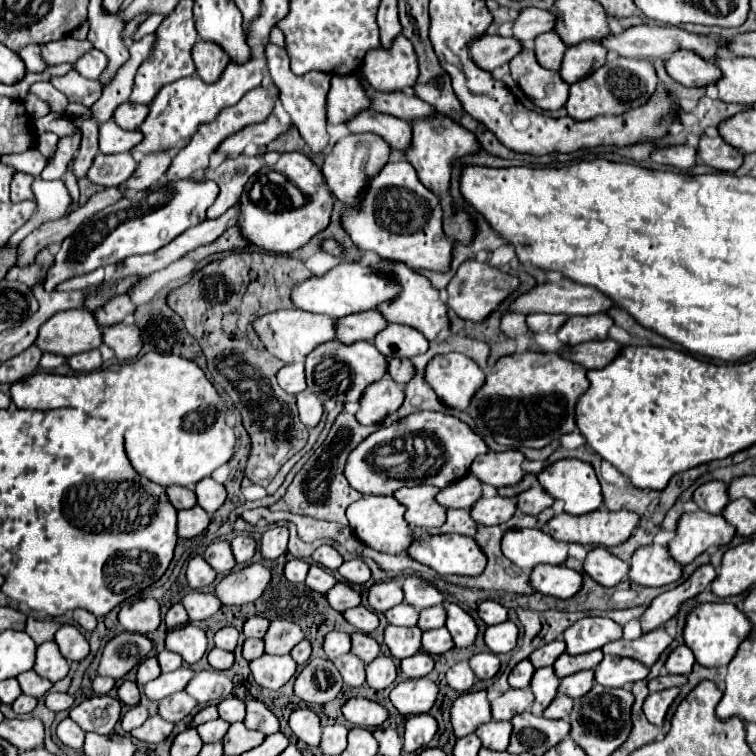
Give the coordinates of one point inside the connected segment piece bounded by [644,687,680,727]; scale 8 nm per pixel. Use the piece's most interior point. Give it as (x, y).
(656, 706)

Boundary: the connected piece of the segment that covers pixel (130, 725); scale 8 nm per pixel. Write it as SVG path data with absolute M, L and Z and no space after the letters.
M142 705L130 707L128 713L122 717L122 729L124 729L126 733L130 733L132 729L140 727L146 719L148 719L148 709L146 709L146 707L142 707Z

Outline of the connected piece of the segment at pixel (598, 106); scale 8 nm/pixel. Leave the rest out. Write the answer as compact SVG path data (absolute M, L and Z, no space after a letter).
M618 57L614 61L608 61L596 73L570 85L570 97L566 103L566 111L576 121L588 121L598 115L620 115L638 105L644 105L654 93L656 83L658 83L658 77L656 77L652 63L642 61L642 59Z

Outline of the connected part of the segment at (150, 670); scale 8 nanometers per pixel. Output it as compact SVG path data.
M148 657L148 661L144 661L142 665L138 665L138 675L136 675L136 681L138 685L144 685L156 677L160 677L160 665L158 665L158 659L156 657Z

